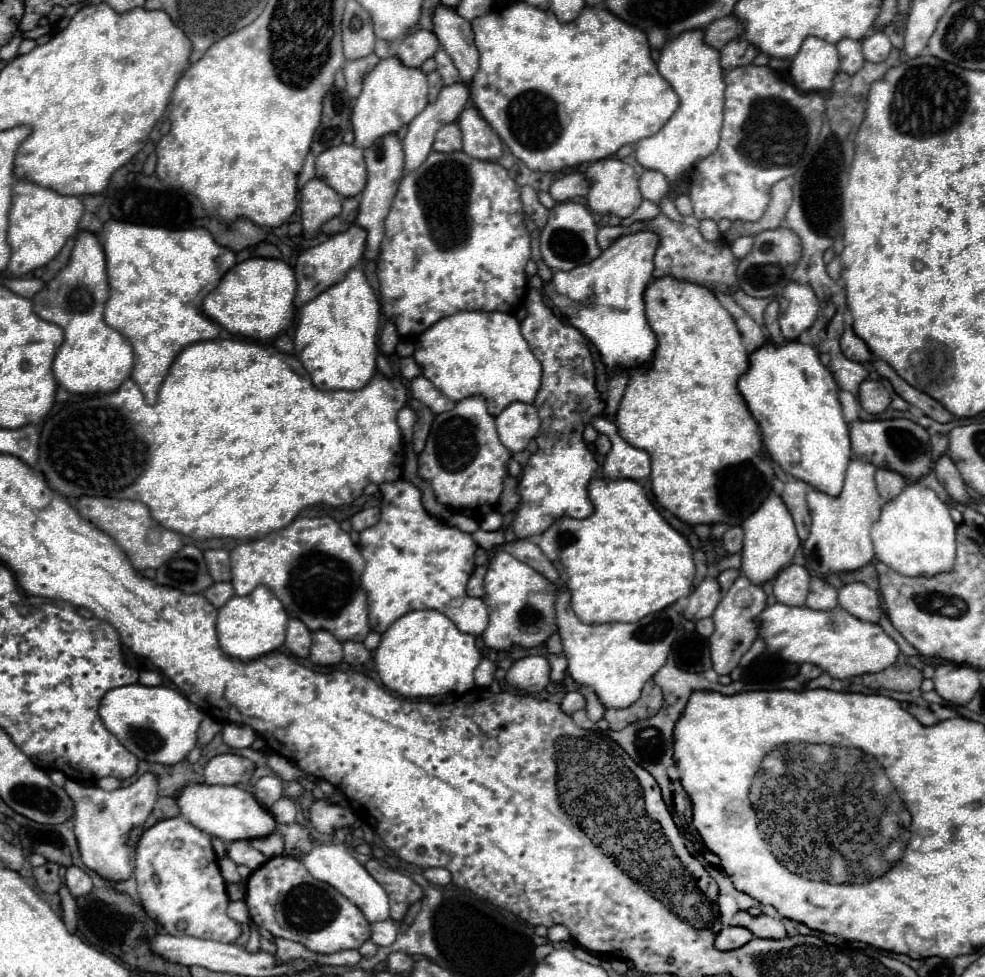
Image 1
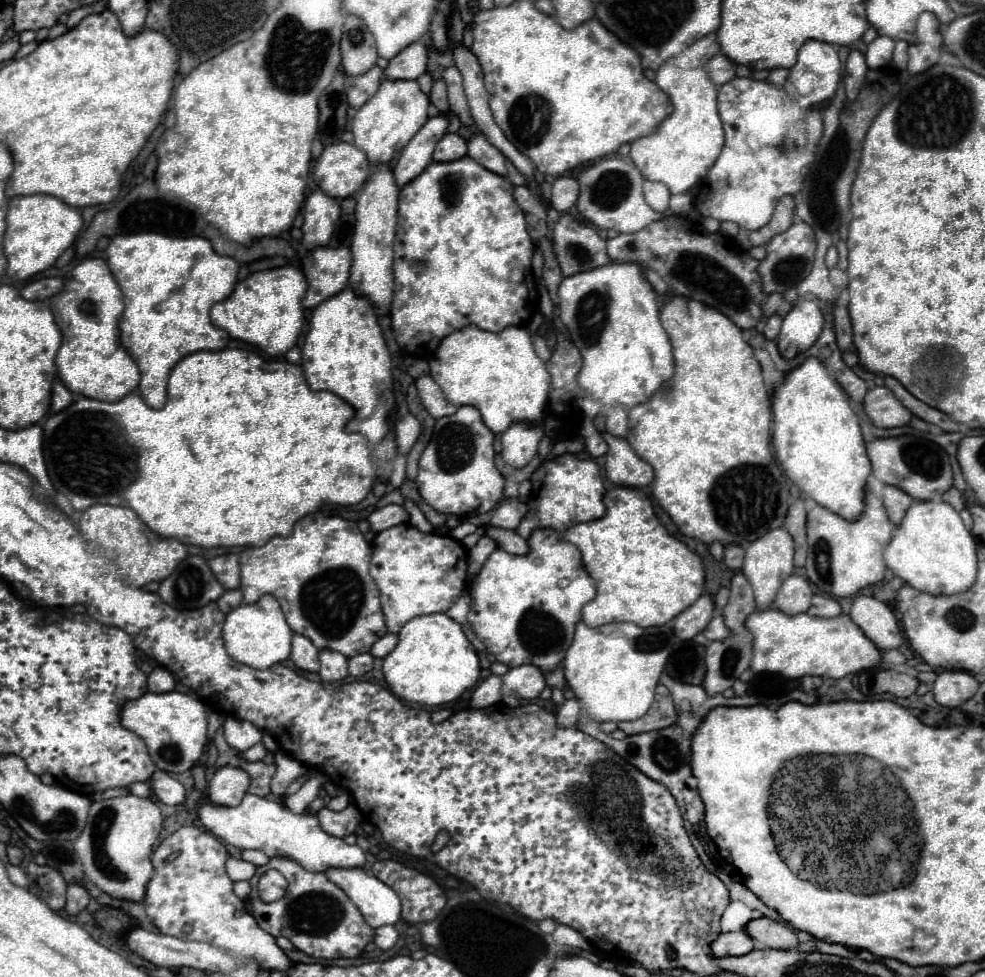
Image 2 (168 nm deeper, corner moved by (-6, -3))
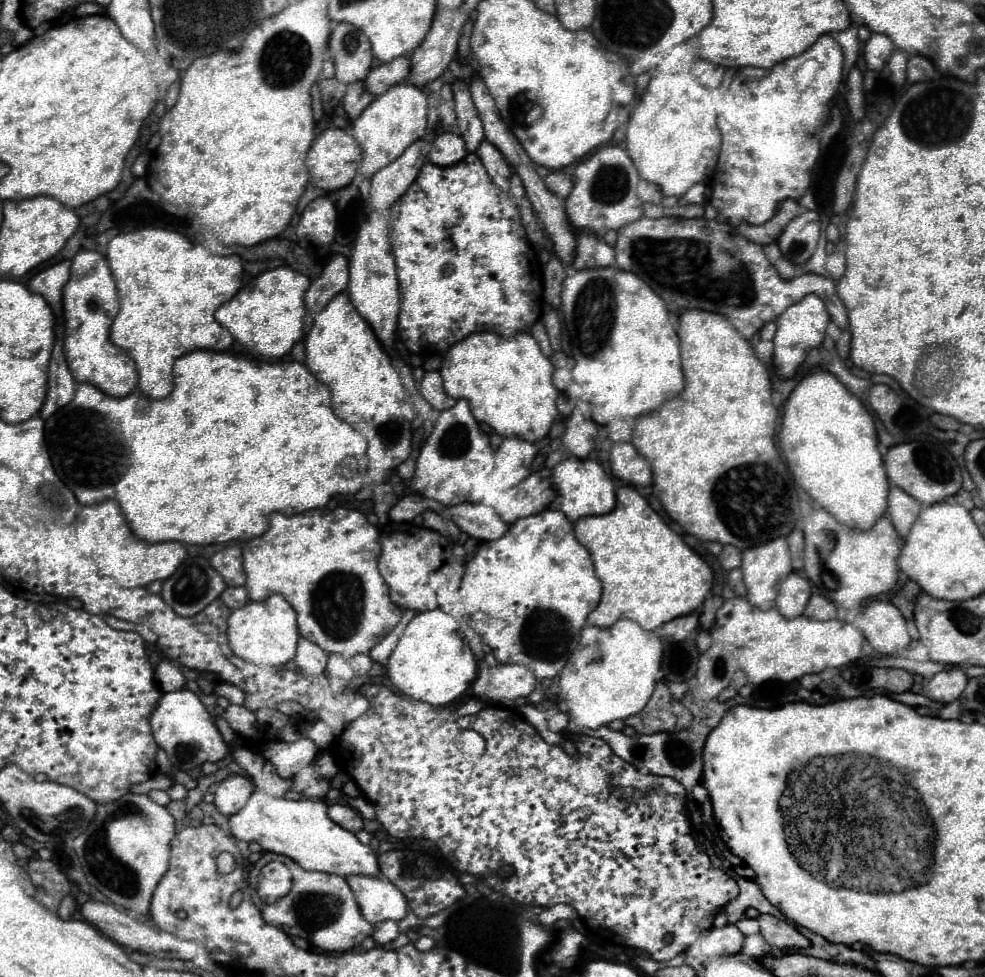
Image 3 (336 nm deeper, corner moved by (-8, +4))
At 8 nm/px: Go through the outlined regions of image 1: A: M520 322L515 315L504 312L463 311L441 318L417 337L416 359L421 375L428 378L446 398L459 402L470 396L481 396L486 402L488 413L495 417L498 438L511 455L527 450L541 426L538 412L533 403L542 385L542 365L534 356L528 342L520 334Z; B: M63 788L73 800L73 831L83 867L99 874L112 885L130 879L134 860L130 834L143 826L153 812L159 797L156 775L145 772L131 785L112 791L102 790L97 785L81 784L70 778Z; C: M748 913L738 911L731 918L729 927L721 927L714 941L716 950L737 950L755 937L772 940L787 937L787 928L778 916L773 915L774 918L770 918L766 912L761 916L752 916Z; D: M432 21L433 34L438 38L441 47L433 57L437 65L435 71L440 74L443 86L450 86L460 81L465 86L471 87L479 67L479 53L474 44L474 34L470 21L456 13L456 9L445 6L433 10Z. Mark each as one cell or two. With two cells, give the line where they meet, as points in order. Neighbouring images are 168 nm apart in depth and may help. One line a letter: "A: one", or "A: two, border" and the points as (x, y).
A: two, border (532, 404), (514, 401), (495, 417)
B: one
C: two, border (730, 925), (744, 927), (755, 936)
D: two, border (441, 48), (457, 70), (459, 80)

